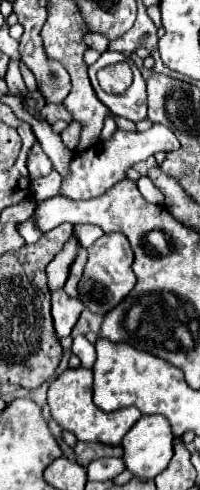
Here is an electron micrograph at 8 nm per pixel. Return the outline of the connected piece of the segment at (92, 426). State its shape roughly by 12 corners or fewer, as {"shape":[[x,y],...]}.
{"shape":[[66,369],[48,387],[52,419],[78,441],[120,445],[142,417],[92,403],[92,371]]}

